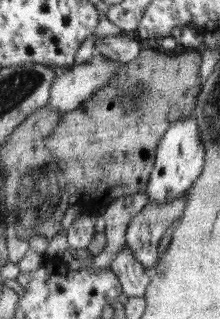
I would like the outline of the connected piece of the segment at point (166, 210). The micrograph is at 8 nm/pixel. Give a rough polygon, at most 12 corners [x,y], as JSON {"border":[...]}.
{"border":[[186,194],[150,201],[125,237],[152,273],[160,240],[186,208]]}

